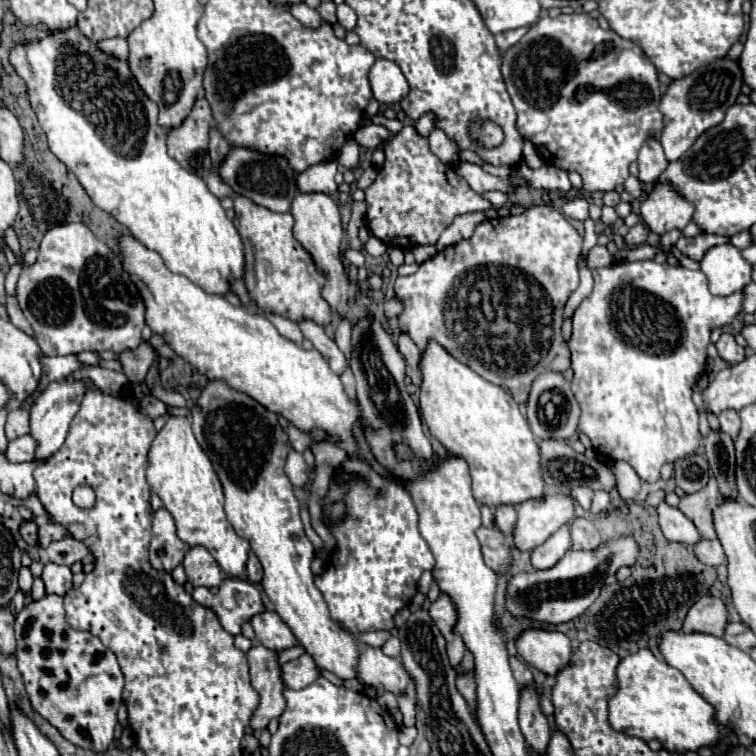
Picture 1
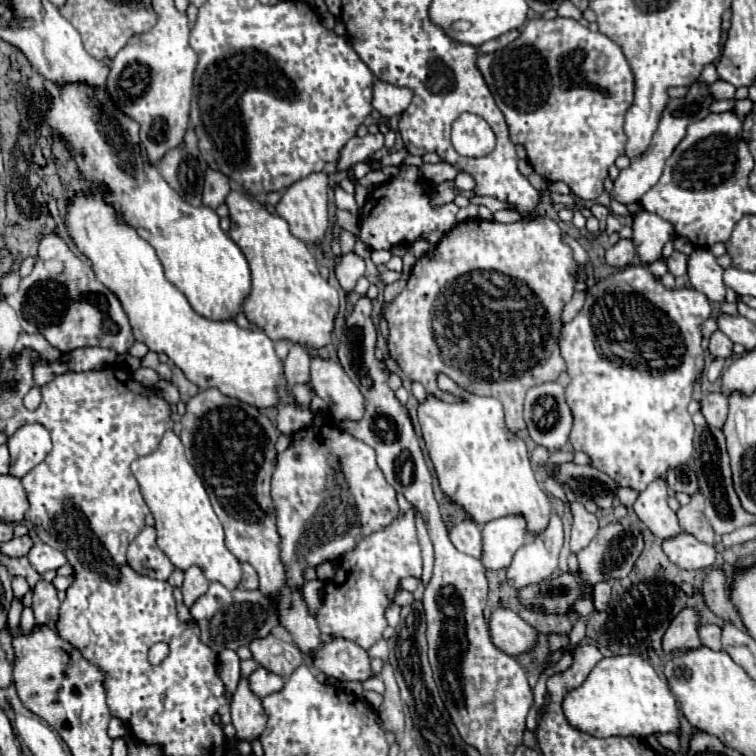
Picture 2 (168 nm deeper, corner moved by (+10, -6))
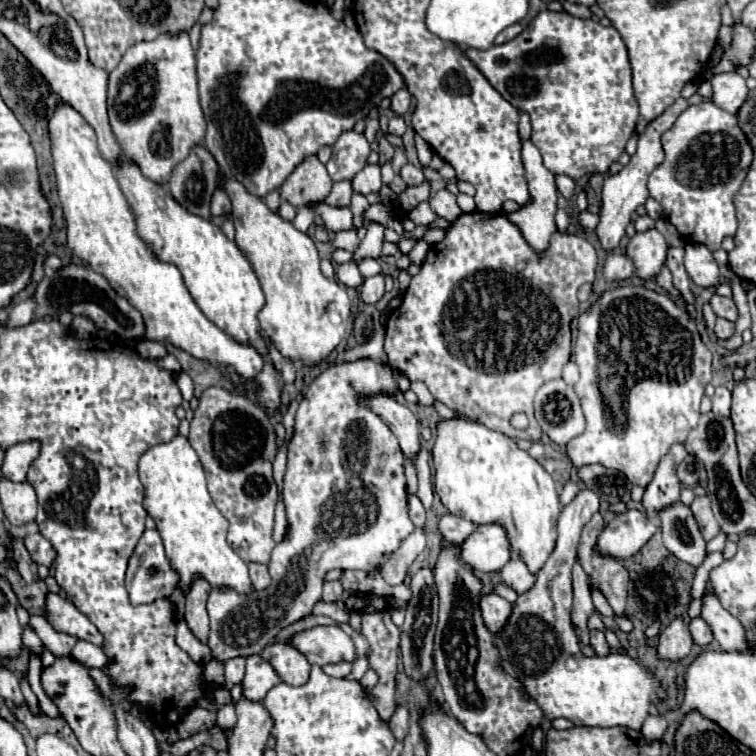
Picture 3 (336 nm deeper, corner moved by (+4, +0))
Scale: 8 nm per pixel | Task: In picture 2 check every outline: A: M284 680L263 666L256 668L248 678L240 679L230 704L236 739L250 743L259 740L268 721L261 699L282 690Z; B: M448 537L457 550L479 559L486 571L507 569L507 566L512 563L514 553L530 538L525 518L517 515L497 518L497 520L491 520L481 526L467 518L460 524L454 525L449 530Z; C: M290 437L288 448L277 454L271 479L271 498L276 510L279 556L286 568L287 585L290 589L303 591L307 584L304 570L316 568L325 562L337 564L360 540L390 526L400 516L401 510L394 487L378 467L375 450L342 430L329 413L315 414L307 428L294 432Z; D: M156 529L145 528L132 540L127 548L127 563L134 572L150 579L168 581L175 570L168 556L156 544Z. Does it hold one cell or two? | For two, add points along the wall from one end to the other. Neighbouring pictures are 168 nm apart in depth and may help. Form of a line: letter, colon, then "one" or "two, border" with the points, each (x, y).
A: two, border (247, 678), (248, 687), (261, 698)
B: two, border (480, 526), (481, 542), (480, 558)
C: one
D: one

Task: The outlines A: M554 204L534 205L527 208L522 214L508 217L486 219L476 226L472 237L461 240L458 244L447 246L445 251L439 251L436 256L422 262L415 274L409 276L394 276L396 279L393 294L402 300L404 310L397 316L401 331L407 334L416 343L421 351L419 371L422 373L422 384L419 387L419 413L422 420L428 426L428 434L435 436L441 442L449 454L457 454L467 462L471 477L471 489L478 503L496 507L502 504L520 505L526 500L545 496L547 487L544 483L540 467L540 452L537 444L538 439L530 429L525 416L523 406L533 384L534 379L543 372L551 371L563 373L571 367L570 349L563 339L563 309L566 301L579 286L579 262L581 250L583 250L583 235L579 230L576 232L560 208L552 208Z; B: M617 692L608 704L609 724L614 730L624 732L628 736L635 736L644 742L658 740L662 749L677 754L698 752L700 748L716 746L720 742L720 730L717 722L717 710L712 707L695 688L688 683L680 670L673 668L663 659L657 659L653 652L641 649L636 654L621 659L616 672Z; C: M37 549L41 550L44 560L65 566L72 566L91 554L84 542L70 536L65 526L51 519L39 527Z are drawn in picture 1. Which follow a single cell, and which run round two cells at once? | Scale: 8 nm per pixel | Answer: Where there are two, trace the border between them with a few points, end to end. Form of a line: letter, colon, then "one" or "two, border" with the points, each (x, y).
A: two, border (421, 351), (430, 339), (434, 339), (461, 362), (499, 385), (522, 407)
B: one
C: two, border (68, 535), (52, 541), (41, 551)

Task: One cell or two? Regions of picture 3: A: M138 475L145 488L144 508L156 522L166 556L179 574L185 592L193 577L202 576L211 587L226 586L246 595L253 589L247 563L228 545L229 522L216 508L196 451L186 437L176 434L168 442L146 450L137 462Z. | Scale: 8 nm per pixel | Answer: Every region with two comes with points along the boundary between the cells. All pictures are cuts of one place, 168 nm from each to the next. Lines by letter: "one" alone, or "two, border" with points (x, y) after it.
A: one

